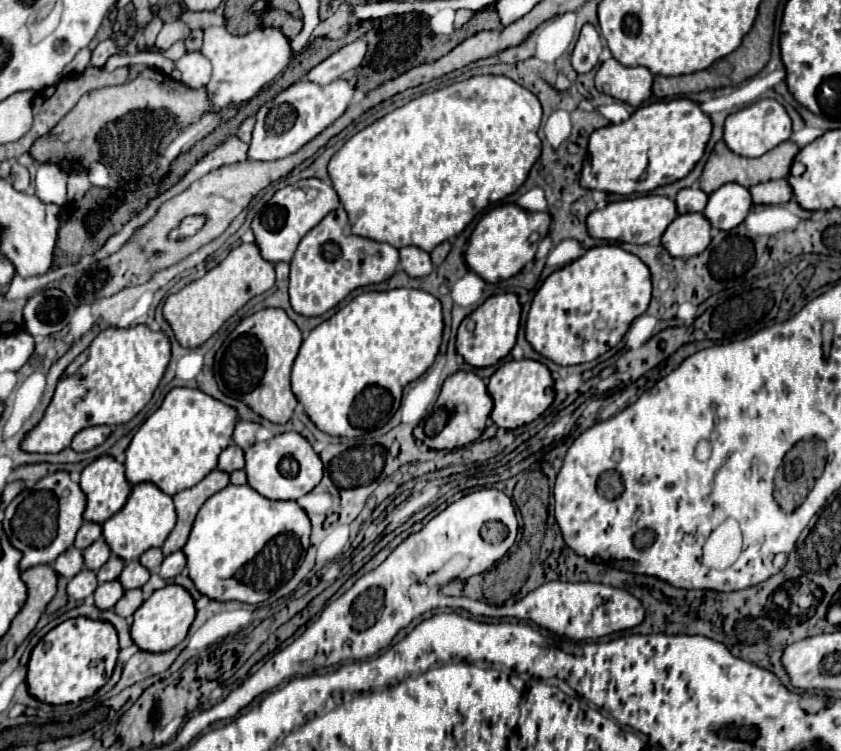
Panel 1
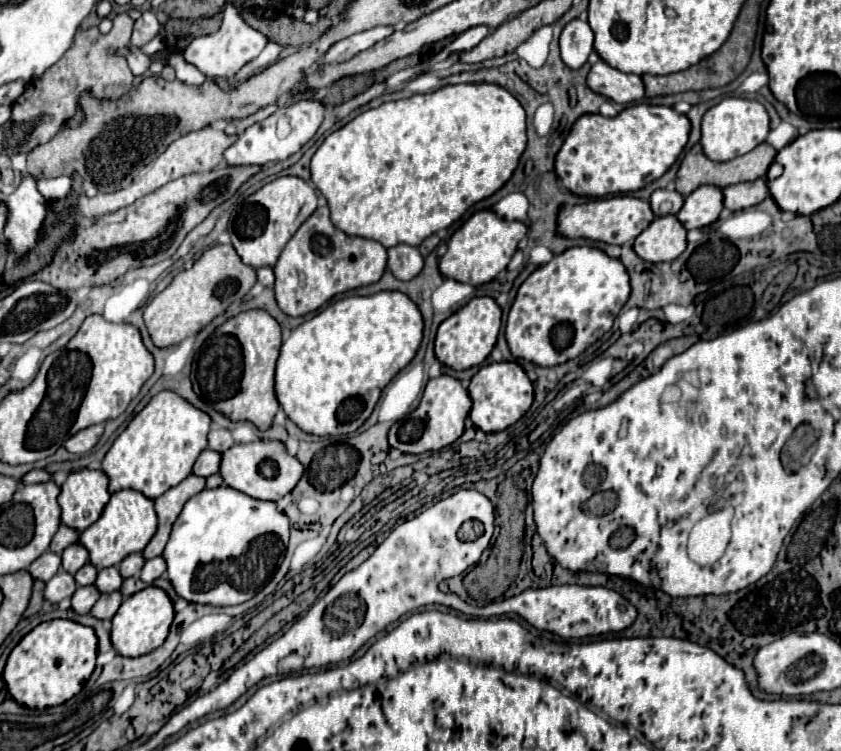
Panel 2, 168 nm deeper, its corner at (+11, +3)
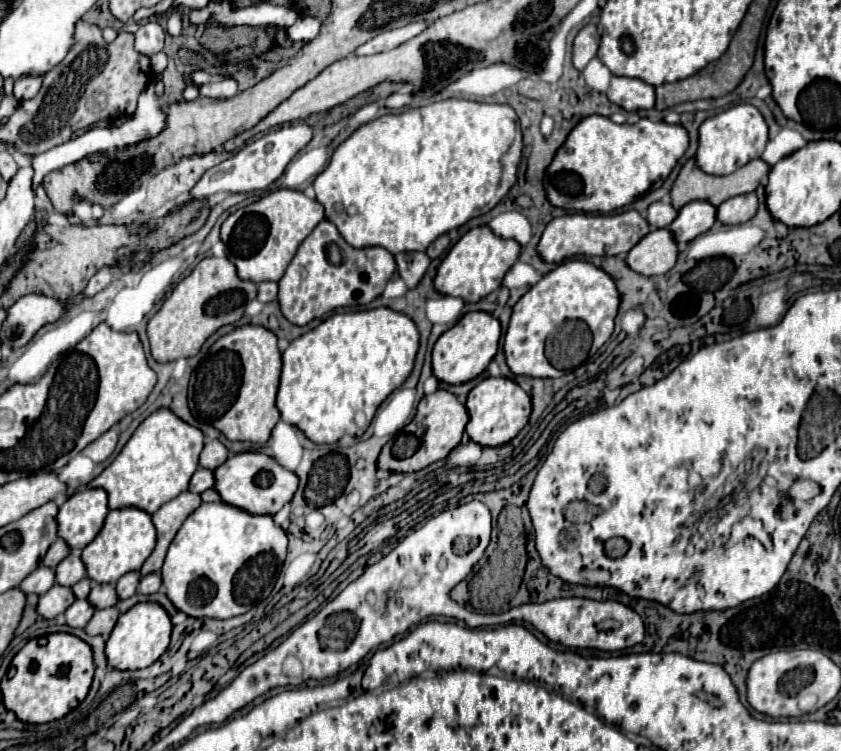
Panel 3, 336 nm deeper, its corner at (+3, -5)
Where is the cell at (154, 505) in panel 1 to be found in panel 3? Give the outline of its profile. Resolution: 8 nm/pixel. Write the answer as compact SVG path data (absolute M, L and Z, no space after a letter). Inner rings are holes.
M127 507L127 509L115 509L115 511L107 513L103 529L83 549L81 559L85 563L87 577L91 581L115 585L121 575L131 573L131 571L139 571L143 561L151 555L153 549L155 549L155 527L153 527L151 515L141 509Z

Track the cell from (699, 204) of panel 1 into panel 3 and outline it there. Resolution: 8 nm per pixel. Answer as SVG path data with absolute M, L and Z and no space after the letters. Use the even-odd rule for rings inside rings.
M651 203L647 207L647 223L651 229L661 229L661 227L669 227L673 223L673 219L677 217L677 211L673 209L671 203Z

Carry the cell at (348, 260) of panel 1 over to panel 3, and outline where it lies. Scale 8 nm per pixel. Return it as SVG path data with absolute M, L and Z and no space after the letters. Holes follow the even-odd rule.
M323 219L311 235L301 243L285 275L278 282L278 303L289 323L307 325L309 321L331 313L337 307L367 305L379 297L385 283L395 273L395 259L383 247L351 247L337 231L337 227Z

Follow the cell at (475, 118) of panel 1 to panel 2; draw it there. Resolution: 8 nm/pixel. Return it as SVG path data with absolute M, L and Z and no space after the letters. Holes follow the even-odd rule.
M459 83L459 85L445 85L433 93L427 95L413 95L409 99L399 99L399 101L389 101L383 103L377 109L369 109L361 115L357 115L353 121L349 121L345 127L339 131L331 133L321 147L315 151L311 159L311 179L315 181L317 189L323 193L323 197L329 203L331 209L331 221L337 229L341 229L347 235L359 235L365 239L379 241L383 247L393 247L399 243L407 245L421 245L429 235L437 233L439 229L449 227L453 221L457 221L473 203L493 195L499 191L505 181L513 175L521 153L525 151L527 145L527 135L525 135L525 109L513 97L505 87L495 85L495 83Z

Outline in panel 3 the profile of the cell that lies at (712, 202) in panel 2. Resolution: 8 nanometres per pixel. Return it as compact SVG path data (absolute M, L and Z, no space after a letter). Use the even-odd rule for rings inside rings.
M695 201L687 203L687 207L681 207L675 221L669 225L673 239L677 243L687 243L697 235L709 231L715 223L715 211L717 209L707 201Z

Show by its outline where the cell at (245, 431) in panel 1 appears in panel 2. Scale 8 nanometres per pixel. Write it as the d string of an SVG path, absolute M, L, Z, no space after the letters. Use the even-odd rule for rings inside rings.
M213 429L209 433L209 449L223 453L233 445L235 445L235 441L233 441L233 435L231 435L229 429Z

